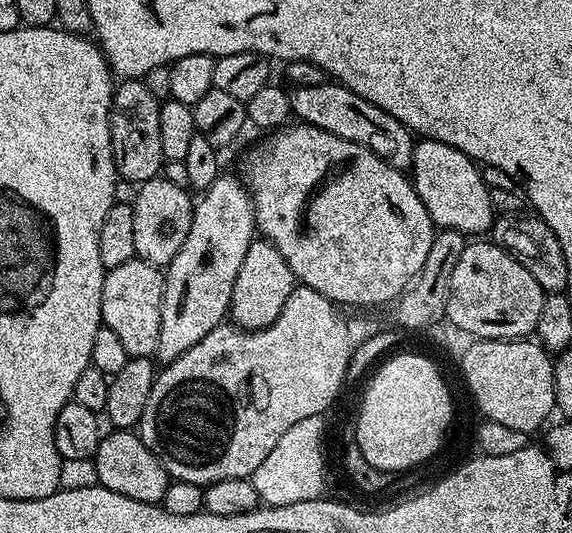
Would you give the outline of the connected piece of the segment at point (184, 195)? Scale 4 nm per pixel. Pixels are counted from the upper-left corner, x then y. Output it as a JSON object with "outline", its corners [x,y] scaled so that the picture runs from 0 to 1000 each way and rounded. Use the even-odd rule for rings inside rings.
{"outline":[[[285,334],[253,338],[236,355],[238,375],[229,377],[234,402],[234,469],[243,486],[274,499],[290,499],[318,469],[325,439],[332,439],[337,370],[329,353],[304,349],[304,341]]]}

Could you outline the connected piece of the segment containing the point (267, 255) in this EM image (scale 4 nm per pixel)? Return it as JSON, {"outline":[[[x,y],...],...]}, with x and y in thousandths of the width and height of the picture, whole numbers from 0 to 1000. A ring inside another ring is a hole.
{"outline":[[[460,447],[442,448],[437,469],[430,469],[430,484],[423,484],[416,522],[409,522],[409,544],[402,552],[399,576],[404,606],[435,619],[463,615],[479,604],[479,597],[486,597],[486,589],[493,589],[500,559],[507,559],[519,537],[521,527],[500,484],[486,477],[486,462]]]}

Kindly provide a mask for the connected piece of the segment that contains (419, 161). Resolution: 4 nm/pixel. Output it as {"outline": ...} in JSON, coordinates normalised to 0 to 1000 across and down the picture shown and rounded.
{"outline":[[[729,261],[727,280],[720,285],[717,330],[727,347],[731,371],[738,371],[738,386],[745,386],[764,430],[809,435],[818,447],[837,445],[858,430],[862,362],[839,330],[834,302],[808,289],[808,281],[780,274],[780,266]]]}

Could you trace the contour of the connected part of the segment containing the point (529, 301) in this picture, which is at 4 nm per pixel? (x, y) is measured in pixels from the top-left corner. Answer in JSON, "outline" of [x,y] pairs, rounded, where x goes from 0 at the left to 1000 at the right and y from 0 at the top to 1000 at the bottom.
{"outline":[[[839,447],[813,456],[808,484],[801,484],[794,514],[787,514],[780,600],[797,614],[792,617],[843,638],[923,634],[941,612],[941,589],[948,589],[953,553],[920,499],[906,493],[885,469]]]}

